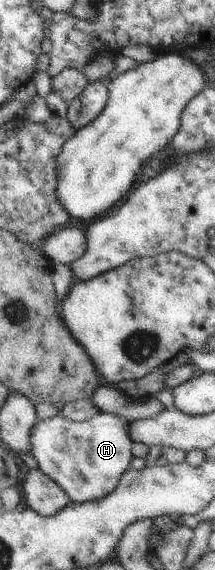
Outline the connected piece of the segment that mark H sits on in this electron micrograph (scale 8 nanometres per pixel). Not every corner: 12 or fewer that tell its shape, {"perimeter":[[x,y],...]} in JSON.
{"perimeter":[[61,413],[31,428],[38,468],[77,503],[129,469],[129,423]]}

